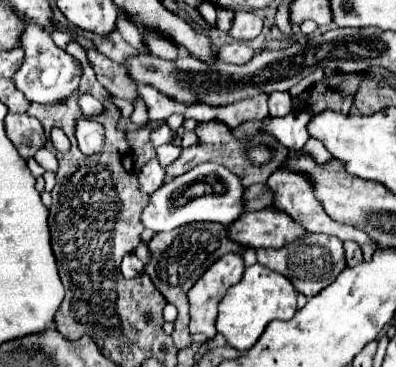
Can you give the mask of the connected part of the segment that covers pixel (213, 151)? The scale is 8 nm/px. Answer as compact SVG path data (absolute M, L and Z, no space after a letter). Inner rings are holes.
M203 121L197 125L195 129L195 135L199 137L199 143L197 145L191 145L187 149L181 151L181 157L177 161L173 161L165 171L169 177L177 177L177 175L183 175L187 171L191 171L195 165L199 163L205 163L205 161L213 161L213 163L219 163L219 165L225 165L229 171L233 171L235 175L241 177L243 185L249 187L253 183L265 183L267 177L271 177L271 173L275 169L279 169L277 163L269 163L265 167L253 167L247 159L245 159L245 145L235 145L235 135L233 131L229 129L229 125L223 125L221 121Z

